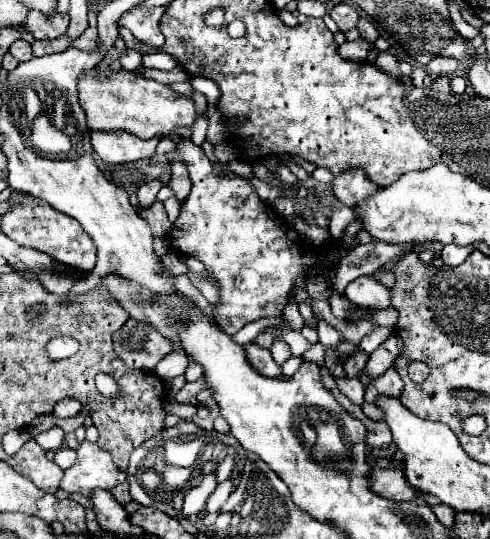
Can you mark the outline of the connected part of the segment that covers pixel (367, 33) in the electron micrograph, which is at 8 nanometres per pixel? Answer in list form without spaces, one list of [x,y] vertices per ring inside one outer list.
[[[361,17],[361,19],[359,19],[359,23],[357,23],[357,31],[359,31],[359,33],[361,33],[361,37],[363,37],[363,39],[367,39],[369,43],[375,43],[375,39],[379,37],[377,29],[373,27],[373,23],[369,23],[365,17]]]

